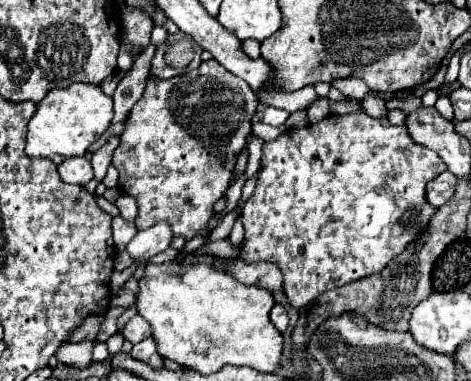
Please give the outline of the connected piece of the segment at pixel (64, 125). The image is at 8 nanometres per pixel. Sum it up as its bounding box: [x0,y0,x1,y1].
[24,83,112,165]

